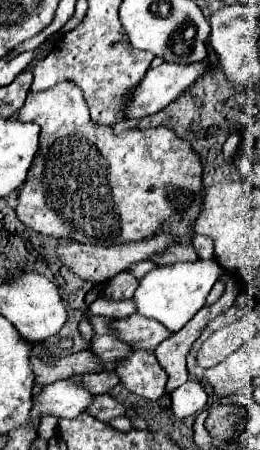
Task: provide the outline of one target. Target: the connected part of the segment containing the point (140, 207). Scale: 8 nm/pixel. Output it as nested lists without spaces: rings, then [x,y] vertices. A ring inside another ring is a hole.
[[[68,80],[44,92],[28,92],[28,100],[16,118],[40,126],[40,146],[32,160],[28,180],[18,192],[16,206],[16,216],[26,226],[40,234],[98,246],[148,238],[158,232],[162,224],[168,224],[168,230],[180,238],[190,236],[202,206],[202,166],[188,142],[178,138],[172,130],[162,126],[150,130],[128,128],[114,134],[112,128],[98,126],[90,120],[80,88]]]

